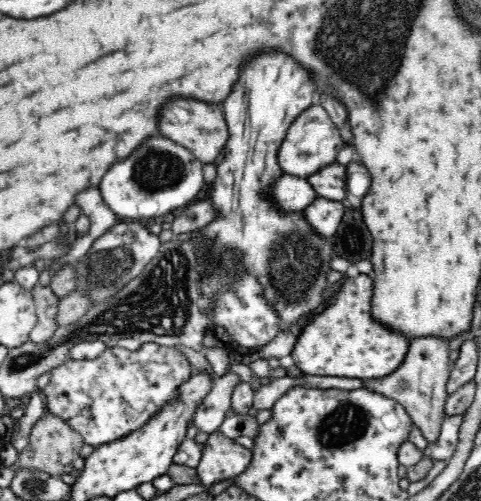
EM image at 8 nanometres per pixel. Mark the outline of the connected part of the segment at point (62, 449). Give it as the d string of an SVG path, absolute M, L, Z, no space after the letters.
M49 414L42 416L31 430L29 444L22 450L18 456L21 462L19 469L39 470L47 474L61 478L65 473L65 466L72 464L73 460L81 458L81 448L85 445L81 434L75 433L71 426L63 422L63 419Z

